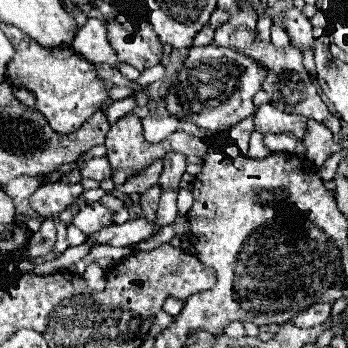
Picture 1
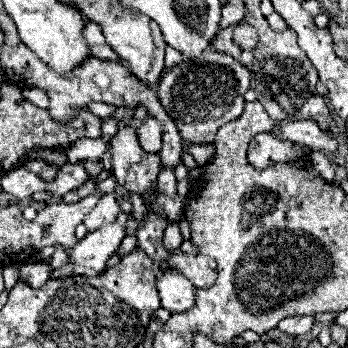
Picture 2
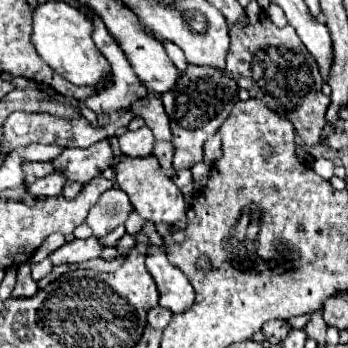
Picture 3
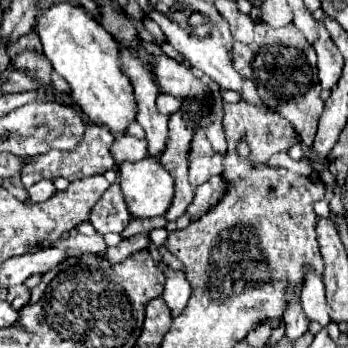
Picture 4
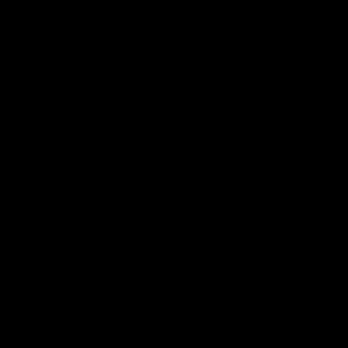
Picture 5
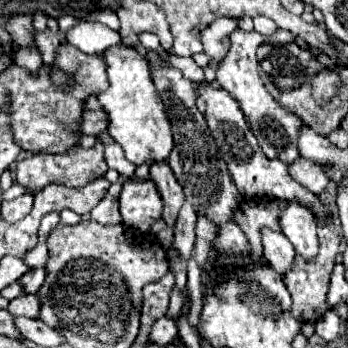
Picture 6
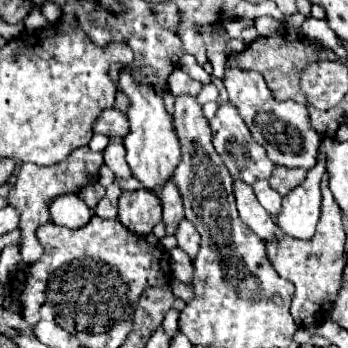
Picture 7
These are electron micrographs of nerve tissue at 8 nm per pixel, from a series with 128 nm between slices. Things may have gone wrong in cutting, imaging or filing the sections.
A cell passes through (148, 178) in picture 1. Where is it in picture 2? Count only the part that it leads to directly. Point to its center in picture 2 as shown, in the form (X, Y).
(6, 237)

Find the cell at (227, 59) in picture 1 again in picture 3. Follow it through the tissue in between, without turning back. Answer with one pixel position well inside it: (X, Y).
(202, 99)

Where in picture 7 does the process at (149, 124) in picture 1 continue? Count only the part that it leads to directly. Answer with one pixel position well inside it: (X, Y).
(114, 156)

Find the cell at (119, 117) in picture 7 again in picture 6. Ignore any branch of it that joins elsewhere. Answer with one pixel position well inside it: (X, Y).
(96, 122)

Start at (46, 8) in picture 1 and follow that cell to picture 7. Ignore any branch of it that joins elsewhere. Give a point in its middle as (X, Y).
(154, 152)

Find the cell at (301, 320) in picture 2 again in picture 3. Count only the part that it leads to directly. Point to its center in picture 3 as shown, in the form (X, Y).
(278, 329)

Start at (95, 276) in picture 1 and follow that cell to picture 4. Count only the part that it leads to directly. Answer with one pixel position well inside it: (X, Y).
(17, 271)

